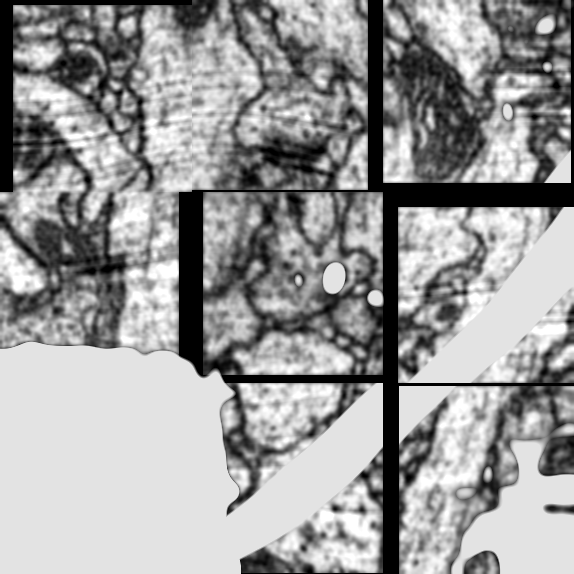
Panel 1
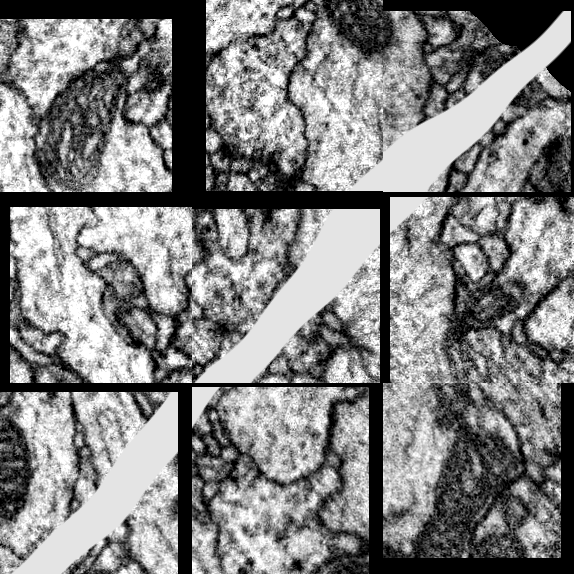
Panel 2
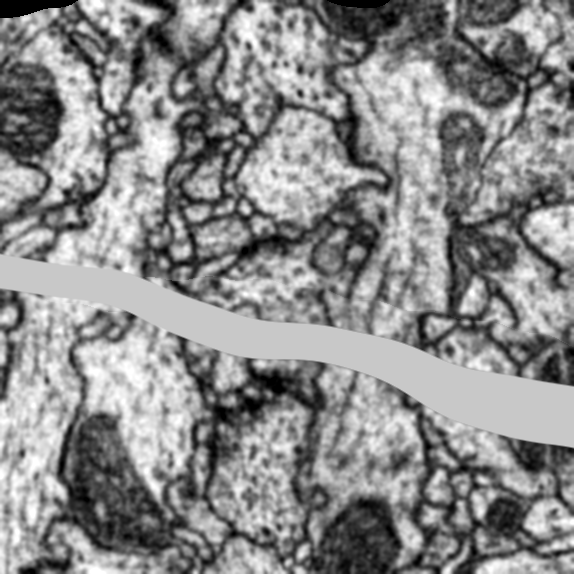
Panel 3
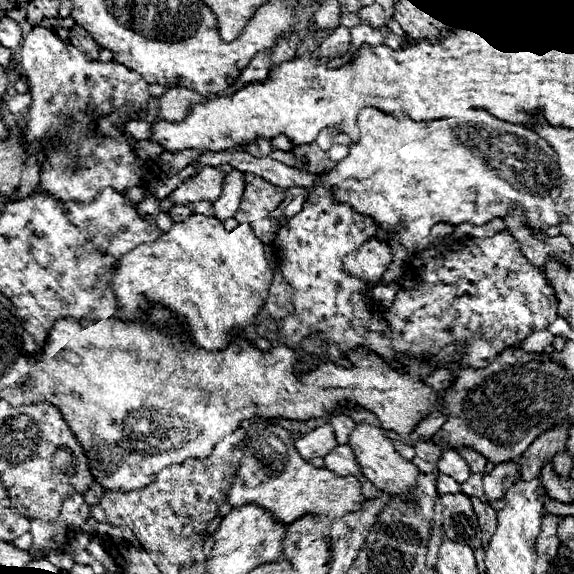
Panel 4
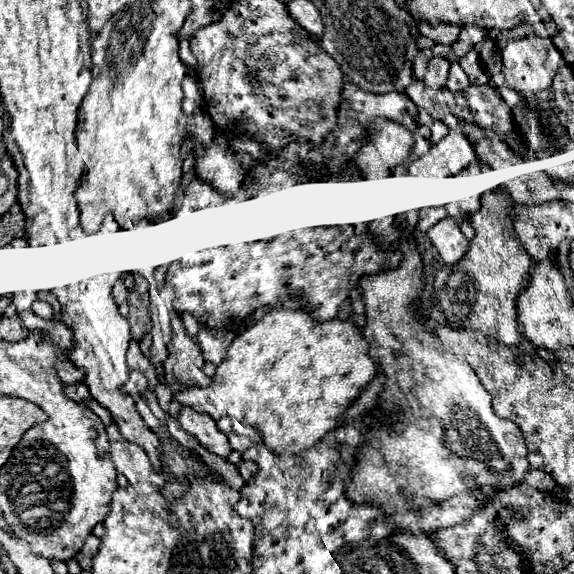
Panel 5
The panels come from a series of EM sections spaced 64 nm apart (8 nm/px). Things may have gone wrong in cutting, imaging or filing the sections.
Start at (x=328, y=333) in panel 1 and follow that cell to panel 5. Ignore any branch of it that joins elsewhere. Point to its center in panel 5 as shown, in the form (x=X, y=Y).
(x=216, y=344)

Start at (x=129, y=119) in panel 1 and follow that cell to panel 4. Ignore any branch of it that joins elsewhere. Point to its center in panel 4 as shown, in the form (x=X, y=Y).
(x=426, y=453)

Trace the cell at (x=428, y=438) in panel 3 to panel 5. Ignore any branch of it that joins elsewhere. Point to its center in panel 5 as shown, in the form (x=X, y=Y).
(x=440, y=130)

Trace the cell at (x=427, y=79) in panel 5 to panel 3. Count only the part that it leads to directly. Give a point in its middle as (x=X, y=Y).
(x=437, y=491)

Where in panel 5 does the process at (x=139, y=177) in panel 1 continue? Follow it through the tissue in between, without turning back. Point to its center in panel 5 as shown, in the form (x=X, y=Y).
(x=428, y=216)

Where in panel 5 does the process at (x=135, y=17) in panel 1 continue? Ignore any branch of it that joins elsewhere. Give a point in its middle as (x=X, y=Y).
(x=444, y=33)

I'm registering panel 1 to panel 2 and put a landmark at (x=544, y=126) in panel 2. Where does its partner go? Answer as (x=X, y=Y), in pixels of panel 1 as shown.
(x=49, y=101)

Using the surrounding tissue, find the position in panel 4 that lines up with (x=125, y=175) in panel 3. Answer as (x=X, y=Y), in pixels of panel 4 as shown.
(x=209, y=111)

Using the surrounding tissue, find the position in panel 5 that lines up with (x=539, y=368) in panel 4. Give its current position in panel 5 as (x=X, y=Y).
(x=335, y=11)

